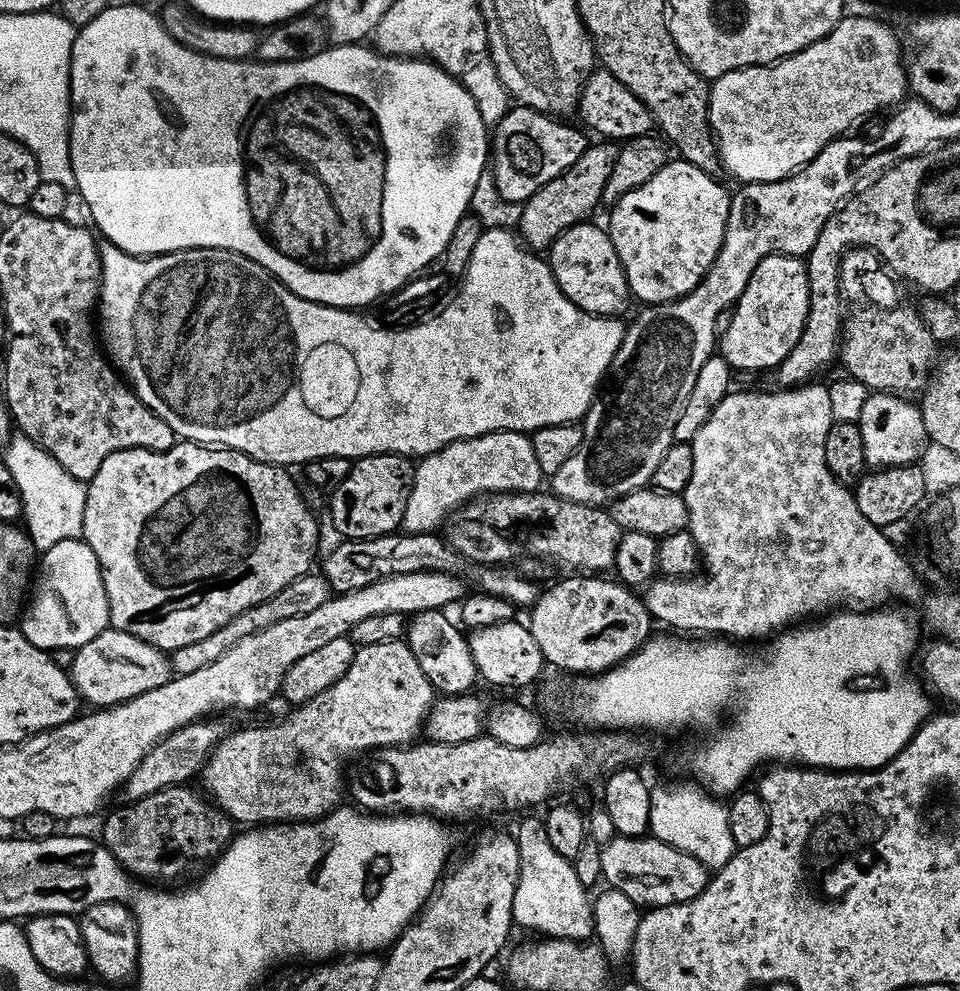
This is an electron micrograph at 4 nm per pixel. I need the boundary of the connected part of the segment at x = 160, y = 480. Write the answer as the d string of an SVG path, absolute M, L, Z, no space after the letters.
M177 442L165 452L127 448L107 456L102 466L98 466L98 474L94 474L94 478L86 484L88 493L86 510L82 514L82 539L90 546L90 550L94 550L94 558L98 558L106 590L109 625L118 631L125 631L126 634L134 634L134 638L142 638L142 642L170 654L182 646L190 646L193 642L214 634L214 630L226 626L226 622L242 614L242 610L250 610L250 606L266 602L266 598L278 594L282 586L290 586L294 578L310 571L313 567L312 559L316 556L316 543L320 540L320 528L316 525L315 514L300 497L295 482L284 472L287 471L281 465L267 464L253 456L247 456L244 452L195 442Z

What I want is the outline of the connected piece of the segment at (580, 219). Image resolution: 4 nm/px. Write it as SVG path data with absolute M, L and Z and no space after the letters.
M592 142L588 149L558 178L546 182L528 200L523 201L520 212L518 235L527 247L533 250L546 250L570 226L583 224L596 207L601 207L606 190L606 182L614 171L614 162L618 162L620 144L616 142Z

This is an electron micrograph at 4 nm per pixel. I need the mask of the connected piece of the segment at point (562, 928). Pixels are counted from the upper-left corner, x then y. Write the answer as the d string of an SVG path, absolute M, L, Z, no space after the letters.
M539 815L528 816L514 829L518 858L520 859L520 873L518 874L518 890L514 890L513 921L524 928L533 928L536 934L543 934L548 938L561 940L575 940L584 942L593 935L592 903L590 892L575 873L573 861L562 858L554 846L550 846L550 838L546 838L546 826Z

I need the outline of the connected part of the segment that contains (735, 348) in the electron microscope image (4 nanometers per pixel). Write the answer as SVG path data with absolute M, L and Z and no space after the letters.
M767 256L762 258L758 262L758 266L754 266L754 274L750 274L750 282L746 282L746 290L742 290L742 294L738 299L736 299L734 305L734 318L731 319L729 328L726 334L719 337L718 340L718 352L719 355L726 358L726 362L734 370L739 370L740 368L744 372L760 372L763 368L768 368L768 370L774 370L779 364L782 363L790 354L790 350L794 350L794 346L798 342L798 338L802 334L802 330L806 326L808 321L808 303L810 302L810 286L808 285L808 265L799 256Z

